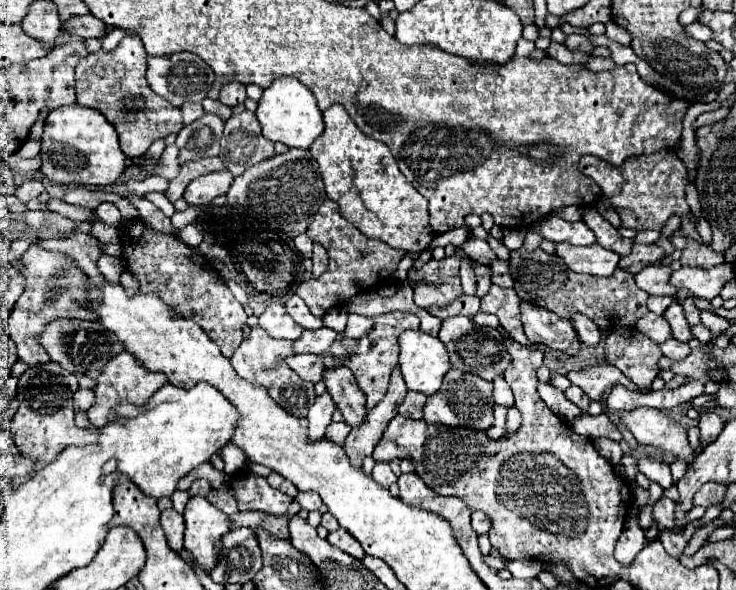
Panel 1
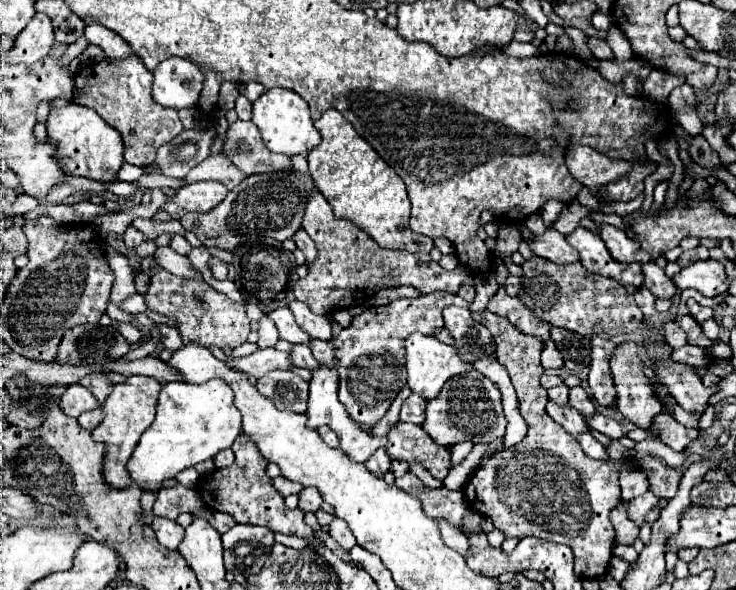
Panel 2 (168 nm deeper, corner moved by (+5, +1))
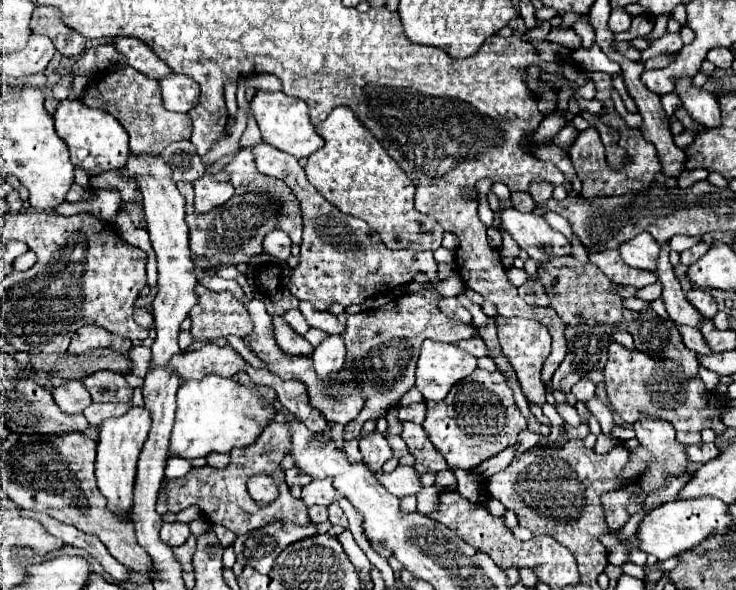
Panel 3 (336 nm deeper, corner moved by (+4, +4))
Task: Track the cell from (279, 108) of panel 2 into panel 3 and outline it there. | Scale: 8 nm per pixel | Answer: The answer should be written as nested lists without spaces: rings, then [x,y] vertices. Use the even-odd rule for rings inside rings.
[[[258,91],[254,95],[254,99],[250,101],[250,109],[252,109],[252,115],[254,115],[258,127],[260,127],[262,141],[284,151],[284,153],[294,155],[296,159],[310,157],[324,145],[324,139],[314,131],[314,127],[310,123],[308,105],[302,99],[294,99],[294,97],[286,95],[284,91],[276,91],[276,93]]]

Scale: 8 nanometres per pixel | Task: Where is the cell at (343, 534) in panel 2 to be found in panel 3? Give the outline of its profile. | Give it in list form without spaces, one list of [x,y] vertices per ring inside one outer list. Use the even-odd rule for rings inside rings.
[[[332,503],[332,505],[328,507],[328,511],[330,511],[330,521],[332,521],[332,525],[342,525],[342,527],[348,527],[346,515],[344,515],[344,511],[338,507],[338,503]]]

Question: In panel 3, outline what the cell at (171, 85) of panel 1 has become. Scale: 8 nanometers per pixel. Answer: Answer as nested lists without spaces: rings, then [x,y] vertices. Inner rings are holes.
[[[178,73],[164,77],[160,81],[160,89],[162,89],[164,107],[168,111],[188,113],[198,103],[198,95],[200,95],[198,83],[194,83],[194,79],[182,77]]]

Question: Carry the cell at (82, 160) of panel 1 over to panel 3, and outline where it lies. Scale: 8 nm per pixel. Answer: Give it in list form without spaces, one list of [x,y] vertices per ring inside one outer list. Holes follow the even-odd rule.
[[[66,99],[58,103],[58,109],[54,113],[56,121],[56,133],[62,141],[66,141],[70,149],[72,165],[82,167],[90,175],[98,175],[110,169],[122,169],[128,159],[128,133],[120,125],[118,119],[114,119],[106,111],[92,109],[84,105],[82,101]]]

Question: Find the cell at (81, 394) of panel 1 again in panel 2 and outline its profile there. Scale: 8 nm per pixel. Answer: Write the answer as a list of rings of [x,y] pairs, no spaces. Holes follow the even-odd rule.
[[[81,384],[69,386],[65,390],[65,394],[61,396],[61,410],[67,416],[73,416],[73,418],[77,418],[79,414],[83,414],[87,410],[93,410],[97,406],[99,406],[99,402],[95,400],[95,396]]]

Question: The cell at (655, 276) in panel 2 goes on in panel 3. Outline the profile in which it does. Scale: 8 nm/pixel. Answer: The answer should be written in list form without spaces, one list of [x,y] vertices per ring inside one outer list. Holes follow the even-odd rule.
[[[662,245],[660,251],[660,259],[658,259],[658,279],[664,285],[662,291],[662,299],[666,303],[666,311],[670,315],[670,319],[676,325],[688,325],[688,327],[696,327],[700,329],[700,323],[704,321],[704,317],[700,315],[700,311],[686,299],[678,277],[674,275],[674,267],[668,259],[670,253],[670,245]]]

